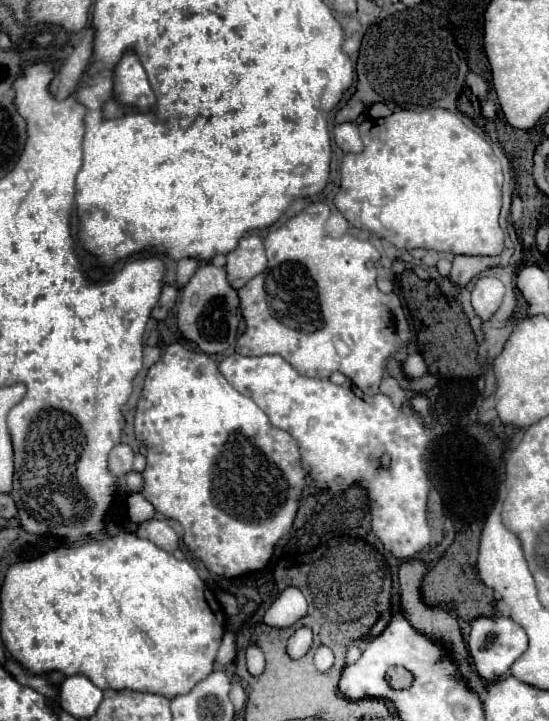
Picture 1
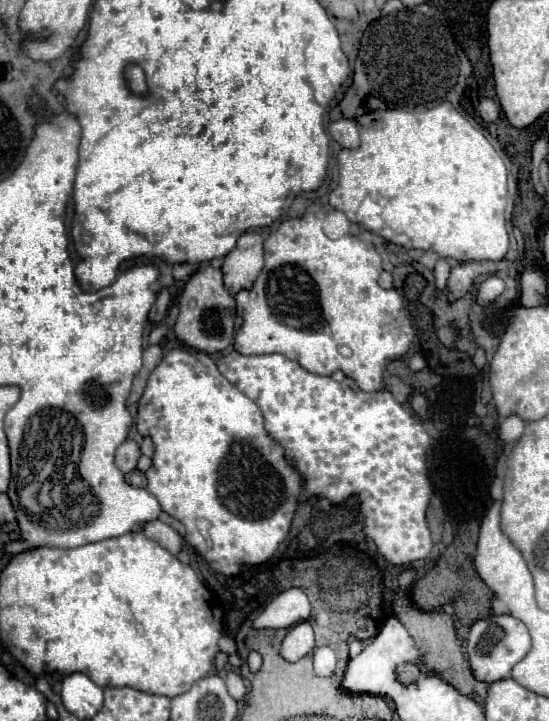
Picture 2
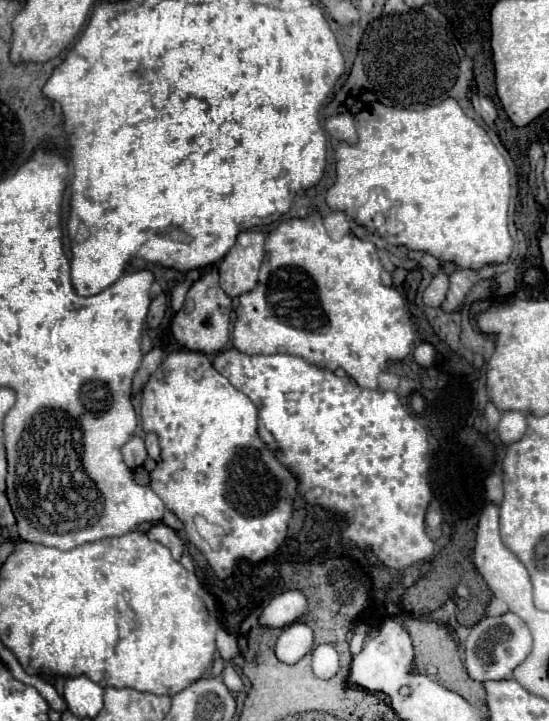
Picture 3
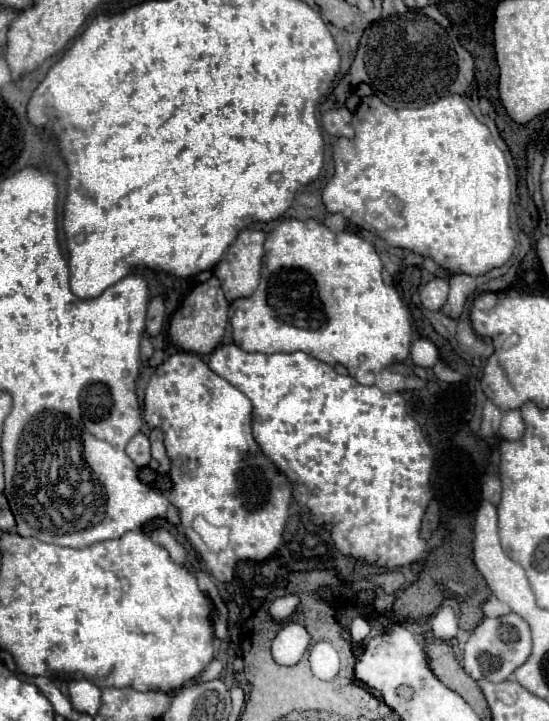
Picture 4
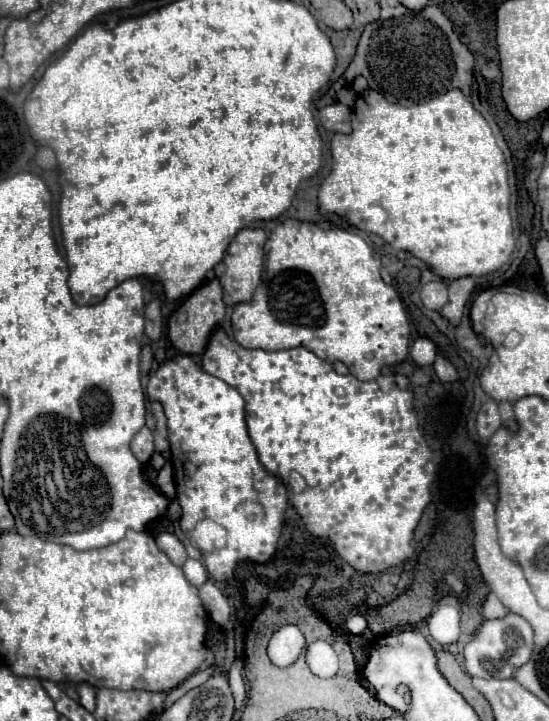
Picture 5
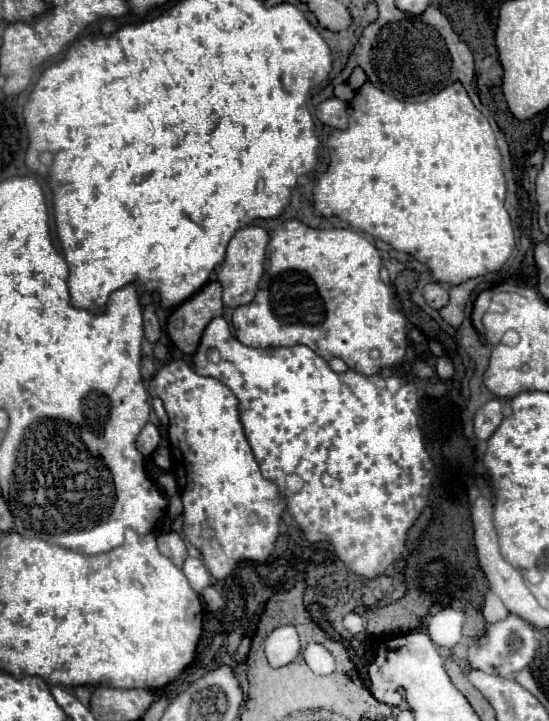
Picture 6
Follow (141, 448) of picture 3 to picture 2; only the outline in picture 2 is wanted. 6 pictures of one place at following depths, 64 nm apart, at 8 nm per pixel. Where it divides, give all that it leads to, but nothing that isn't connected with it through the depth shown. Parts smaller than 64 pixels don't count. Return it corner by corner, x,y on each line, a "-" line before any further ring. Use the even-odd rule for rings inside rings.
126,440
126,442
116,450
116,464
118,464
118,468
120,468
124,474
128,474
128,472
132,472
132,470
136,468
140,456
142,456
140,446
138,446
134,440

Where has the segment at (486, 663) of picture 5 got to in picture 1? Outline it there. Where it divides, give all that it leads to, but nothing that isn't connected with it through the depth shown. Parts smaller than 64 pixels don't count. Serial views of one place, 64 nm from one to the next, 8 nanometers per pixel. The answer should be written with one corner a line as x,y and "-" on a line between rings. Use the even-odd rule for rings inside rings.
476,618
472,622
472,632
468,638
468,650
474,660
476,672
482,680
494,682
500,676
506,676
510,666
526,652
528,648
528,636
520,624
516,624
512,618

